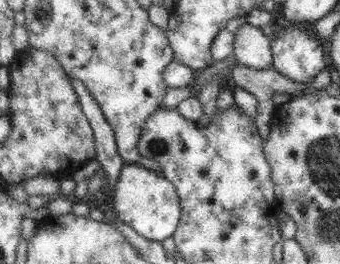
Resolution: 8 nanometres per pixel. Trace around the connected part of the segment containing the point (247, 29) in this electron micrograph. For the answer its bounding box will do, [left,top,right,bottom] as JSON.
[232,20,271,70]

